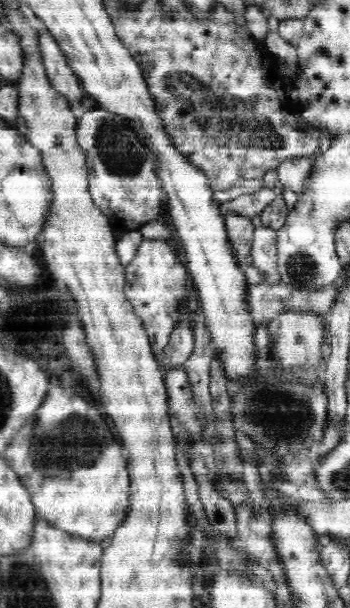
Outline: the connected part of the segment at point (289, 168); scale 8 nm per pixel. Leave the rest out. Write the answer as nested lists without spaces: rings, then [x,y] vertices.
[[[298,157],[283,161],[276,171],[284,189],[296,193],[300,198],[306,182],[312,174],[314,160],[314,157]]]

